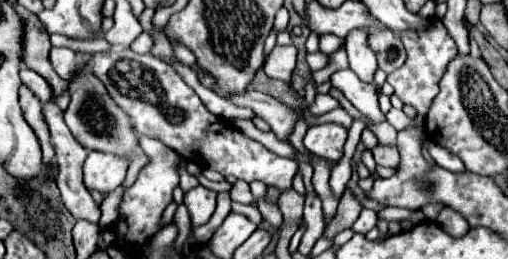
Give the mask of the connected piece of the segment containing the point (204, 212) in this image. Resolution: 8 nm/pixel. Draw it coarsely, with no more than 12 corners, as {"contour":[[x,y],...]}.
{"contour":[[197,186],[185,194],[191,228],[207,224],[217,193]]}

